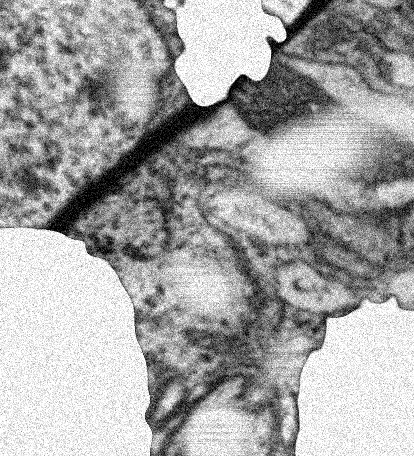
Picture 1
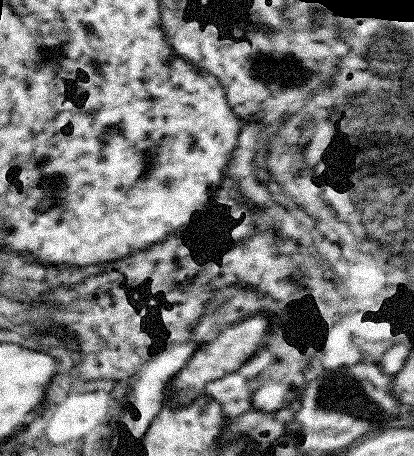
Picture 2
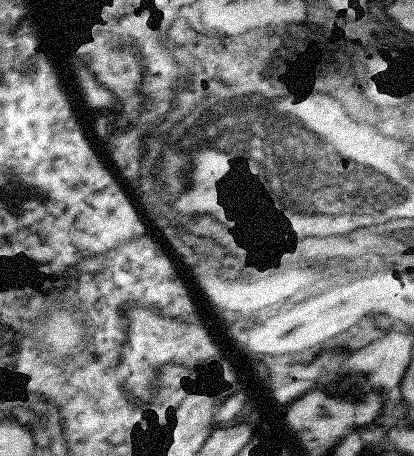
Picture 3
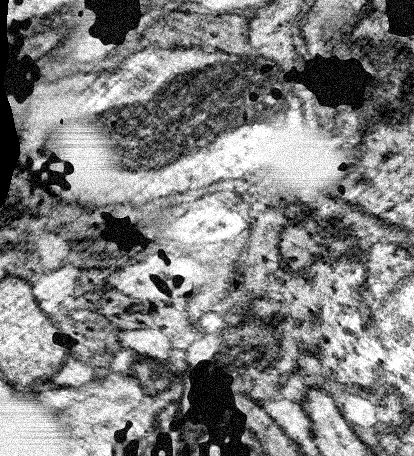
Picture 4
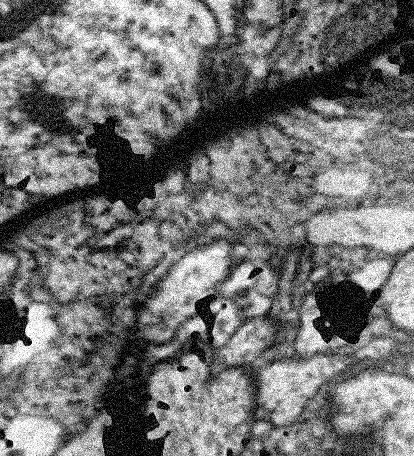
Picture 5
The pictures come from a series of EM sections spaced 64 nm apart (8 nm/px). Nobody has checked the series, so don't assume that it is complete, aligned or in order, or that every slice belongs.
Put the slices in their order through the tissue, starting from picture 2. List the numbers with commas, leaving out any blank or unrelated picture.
2, 5, 3, 1, 4

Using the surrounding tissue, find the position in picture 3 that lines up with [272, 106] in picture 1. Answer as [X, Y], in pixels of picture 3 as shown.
[274, 157]

